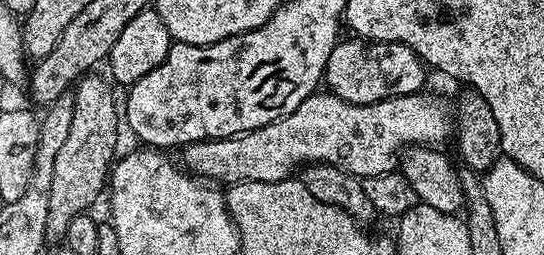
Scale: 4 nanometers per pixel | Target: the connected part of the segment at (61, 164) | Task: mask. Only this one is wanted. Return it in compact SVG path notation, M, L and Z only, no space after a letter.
M85 76L76 83L74 93L74 120L66 141L54 156L54 172L48 193L48 215L46 232L48 238L63 239L74 216L91 211L96 197L105 193L110 182L110 167L117 157L116 133L122 130L122 114L118 102L112 99L113 87L96 76Z

